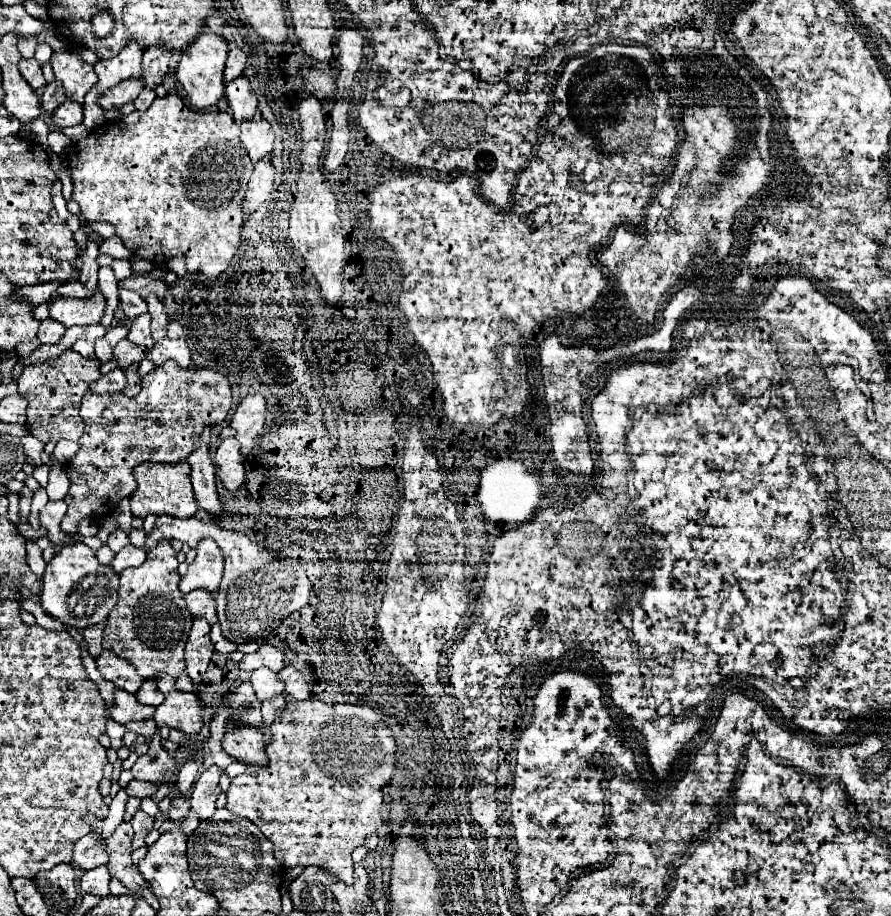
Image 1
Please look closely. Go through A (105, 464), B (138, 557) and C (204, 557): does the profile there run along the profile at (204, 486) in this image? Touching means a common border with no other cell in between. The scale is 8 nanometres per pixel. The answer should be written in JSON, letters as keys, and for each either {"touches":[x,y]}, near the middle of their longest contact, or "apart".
{"A":{"touches":[194,449]},"B":"apart","C":"apart"}

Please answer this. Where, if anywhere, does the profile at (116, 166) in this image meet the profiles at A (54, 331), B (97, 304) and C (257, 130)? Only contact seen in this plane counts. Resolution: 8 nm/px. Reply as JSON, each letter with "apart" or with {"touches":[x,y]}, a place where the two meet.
{"A":"apart","B":"apart","C":{"touches":[243,145]}}

